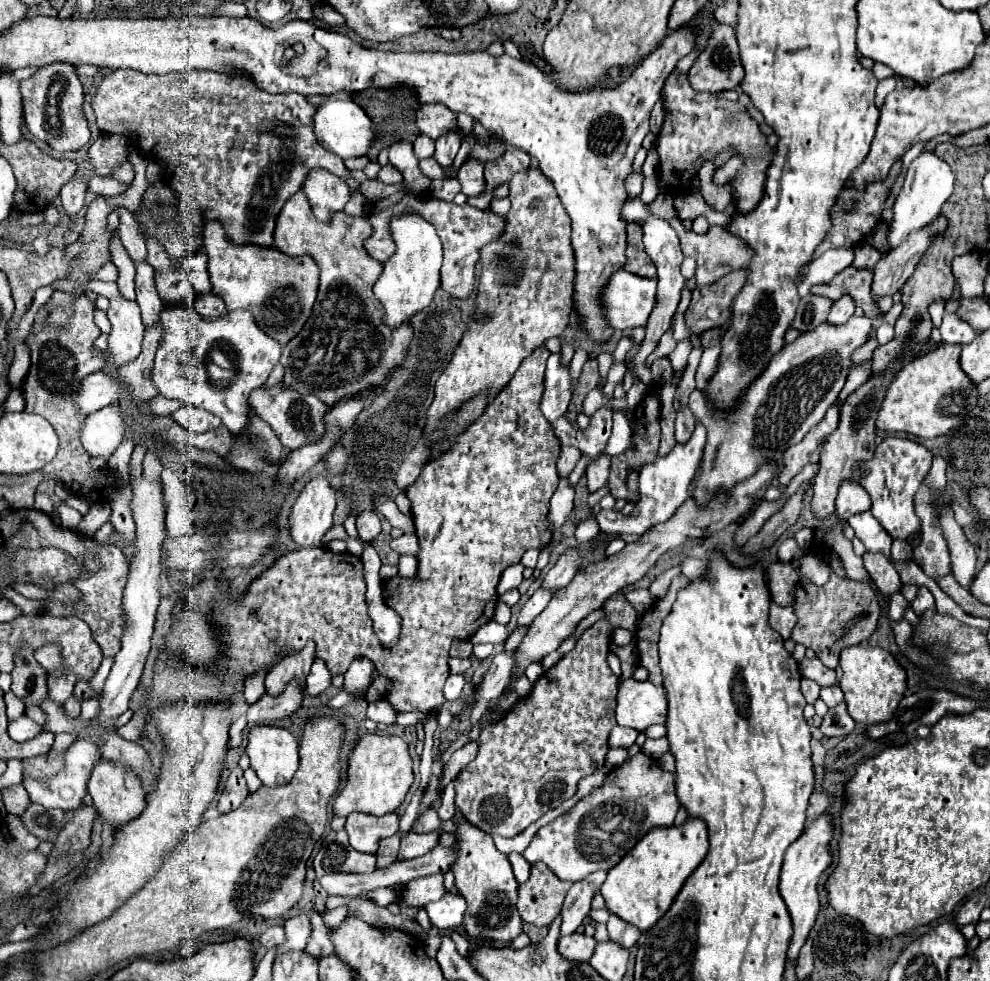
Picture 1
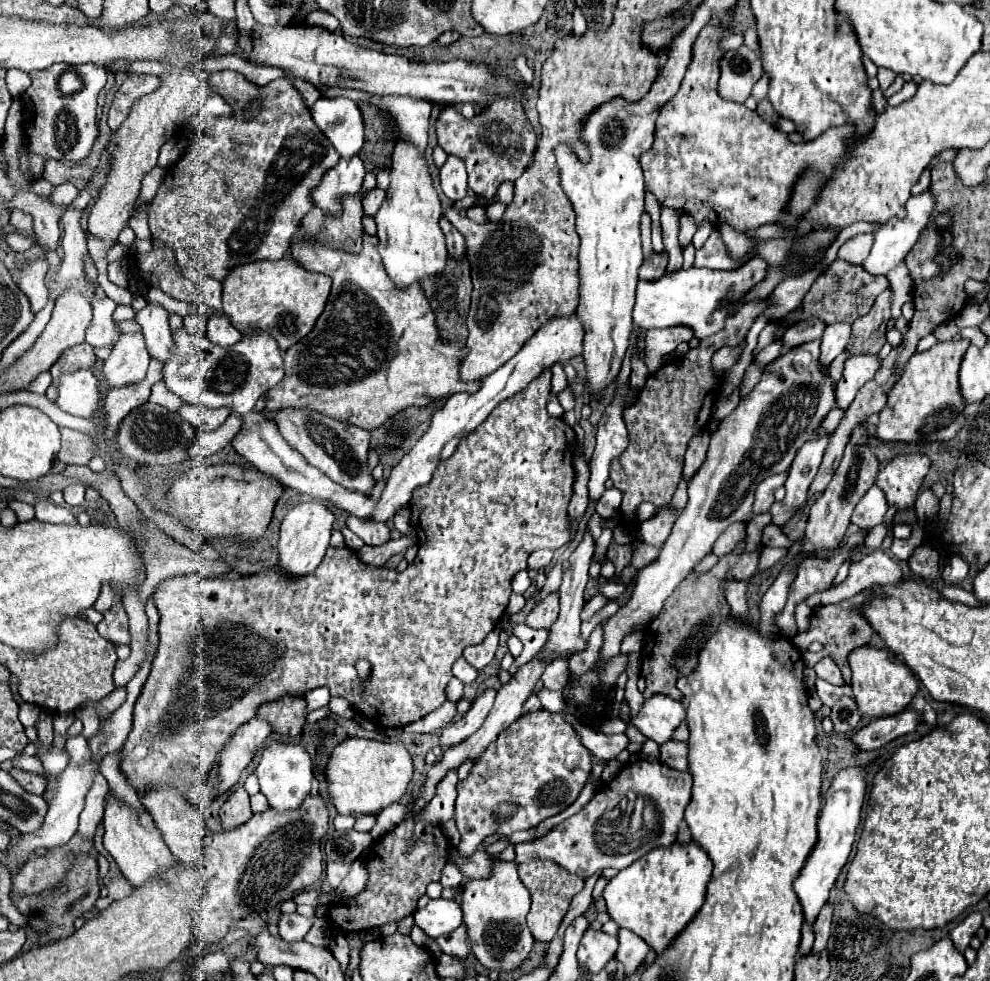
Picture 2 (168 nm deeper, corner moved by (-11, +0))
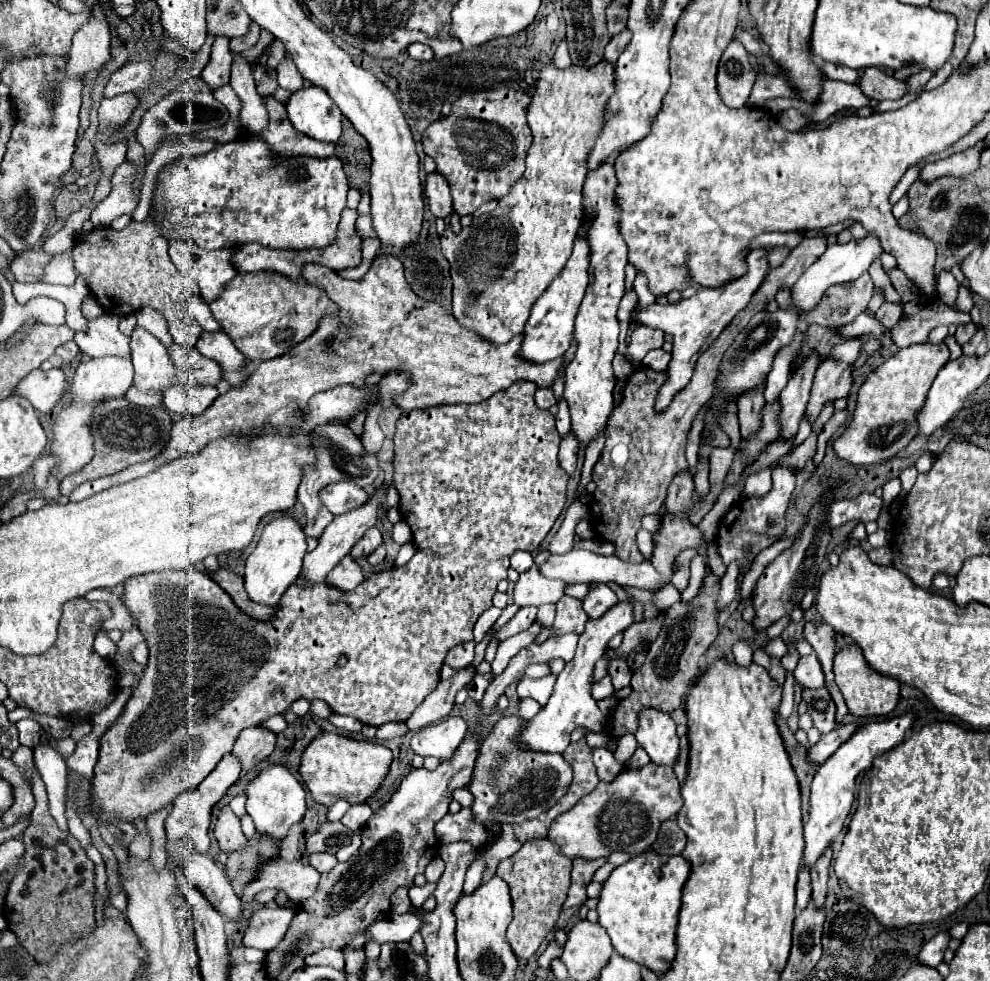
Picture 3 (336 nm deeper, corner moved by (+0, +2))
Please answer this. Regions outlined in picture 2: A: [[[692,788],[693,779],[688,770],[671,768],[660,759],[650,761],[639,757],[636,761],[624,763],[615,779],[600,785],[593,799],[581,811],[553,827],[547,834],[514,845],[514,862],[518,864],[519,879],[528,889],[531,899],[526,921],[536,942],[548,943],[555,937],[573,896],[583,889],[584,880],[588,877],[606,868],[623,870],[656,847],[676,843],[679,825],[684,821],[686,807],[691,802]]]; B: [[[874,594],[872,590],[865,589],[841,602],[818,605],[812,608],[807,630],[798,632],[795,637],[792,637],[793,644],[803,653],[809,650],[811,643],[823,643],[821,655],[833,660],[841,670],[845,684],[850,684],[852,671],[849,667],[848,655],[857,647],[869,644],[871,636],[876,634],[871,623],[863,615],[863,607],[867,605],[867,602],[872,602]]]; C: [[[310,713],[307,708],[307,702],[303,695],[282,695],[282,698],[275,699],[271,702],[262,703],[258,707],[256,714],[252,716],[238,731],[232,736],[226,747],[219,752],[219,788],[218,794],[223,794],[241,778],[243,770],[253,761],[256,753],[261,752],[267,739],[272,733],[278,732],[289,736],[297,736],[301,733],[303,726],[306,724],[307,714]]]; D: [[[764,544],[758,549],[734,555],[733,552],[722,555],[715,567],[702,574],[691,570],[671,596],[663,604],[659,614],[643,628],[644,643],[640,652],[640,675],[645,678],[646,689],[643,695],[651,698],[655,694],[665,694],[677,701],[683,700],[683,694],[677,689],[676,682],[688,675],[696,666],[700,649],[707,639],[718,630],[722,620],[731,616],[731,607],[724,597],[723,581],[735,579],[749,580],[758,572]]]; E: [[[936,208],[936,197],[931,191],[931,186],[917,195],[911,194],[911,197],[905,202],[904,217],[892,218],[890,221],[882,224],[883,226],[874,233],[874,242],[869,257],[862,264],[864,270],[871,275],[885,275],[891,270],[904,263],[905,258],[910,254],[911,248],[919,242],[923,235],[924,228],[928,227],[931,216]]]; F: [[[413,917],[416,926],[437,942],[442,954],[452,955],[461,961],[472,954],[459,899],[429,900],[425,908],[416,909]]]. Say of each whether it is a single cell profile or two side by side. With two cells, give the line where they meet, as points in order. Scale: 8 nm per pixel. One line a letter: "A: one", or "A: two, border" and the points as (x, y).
A: two, border (518, 864), (532, 859), (549, 859), (562, 866), (569, 873), (584, 879)
B: one
C: two, border (256, 714), (263, 717), (274, 731)
D: one
E: one
F: two, border (463, 926), (460, 925), (451, 932), (441, 934), (434, 939)

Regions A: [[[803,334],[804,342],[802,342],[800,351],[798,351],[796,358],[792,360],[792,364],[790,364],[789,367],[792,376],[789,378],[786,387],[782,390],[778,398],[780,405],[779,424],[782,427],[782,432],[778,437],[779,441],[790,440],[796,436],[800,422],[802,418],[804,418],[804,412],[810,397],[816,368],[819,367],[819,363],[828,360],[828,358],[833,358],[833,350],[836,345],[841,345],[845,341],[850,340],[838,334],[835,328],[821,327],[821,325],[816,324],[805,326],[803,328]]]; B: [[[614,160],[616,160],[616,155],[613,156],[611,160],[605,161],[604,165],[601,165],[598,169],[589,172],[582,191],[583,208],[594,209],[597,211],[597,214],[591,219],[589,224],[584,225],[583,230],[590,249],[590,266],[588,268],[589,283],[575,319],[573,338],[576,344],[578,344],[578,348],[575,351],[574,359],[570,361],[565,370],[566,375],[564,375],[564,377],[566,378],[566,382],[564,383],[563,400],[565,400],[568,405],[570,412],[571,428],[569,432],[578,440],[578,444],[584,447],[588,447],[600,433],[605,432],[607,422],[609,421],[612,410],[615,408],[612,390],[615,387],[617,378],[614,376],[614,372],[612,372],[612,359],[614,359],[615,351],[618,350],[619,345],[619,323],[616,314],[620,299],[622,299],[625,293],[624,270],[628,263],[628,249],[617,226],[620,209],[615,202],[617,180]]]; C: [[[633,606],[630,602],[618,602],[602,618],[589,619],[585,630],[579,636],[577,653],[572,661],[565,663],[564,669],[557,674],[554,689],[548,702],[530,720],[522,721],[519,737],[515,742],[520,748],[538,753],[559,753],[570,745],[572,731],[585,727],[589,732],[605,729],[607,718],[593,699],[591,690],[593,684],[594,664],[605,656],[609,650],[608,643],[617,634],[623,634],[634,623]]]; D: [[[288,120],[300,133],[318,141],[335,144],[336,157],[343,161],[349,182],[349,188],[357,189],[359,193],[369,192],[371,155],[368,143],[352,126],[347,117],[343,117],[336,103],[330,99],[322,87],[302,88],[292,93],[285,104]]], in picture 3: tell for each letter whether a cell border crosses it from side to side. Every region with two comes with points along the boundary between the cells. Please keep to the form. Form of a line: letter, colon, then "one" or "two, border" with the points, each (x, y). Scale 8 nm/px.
A: two, border (820, 362), (811, 353), (792, 375)
B: one
C: one
D: two, border (343, 117), (341, 121), (341, 135), (335, 144)

